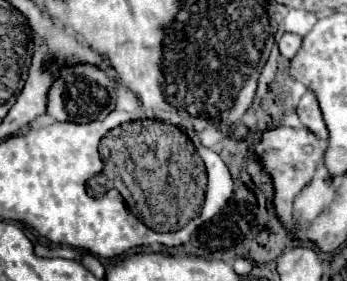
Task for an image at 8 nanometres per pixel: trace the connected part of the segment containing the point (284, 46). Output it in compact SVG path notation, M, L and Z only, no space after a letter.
M285 33L281 37L281 41L279 41L279 51L287 59L291 59L297 53L299 47L301 47L301 37L299 35L293 35L293 33Z

